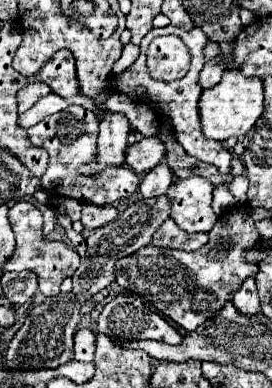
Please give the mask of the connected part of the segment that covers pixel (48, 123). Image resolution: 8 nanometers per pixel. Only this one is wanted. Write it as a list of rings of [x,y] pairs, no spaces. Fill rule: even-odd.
[[[71,105],[69,109],[59,111],[51,117],[45,117],[41,123],[27,129],[29,141],[35,147],[43,147],[49,153],[49,167],[41,177],[41,187],[45,191],[49,191],[51,195],[71,197],[93,205],[111,205],[135,193],[135,189],[139,187],[139,177],[131,169],[125,167],[107,169],[101,177],[85,177],[79,173],[79,167],[89,163],[95,155],[97,133],[99,133],[99,121],[95,113],[77,105]]]

